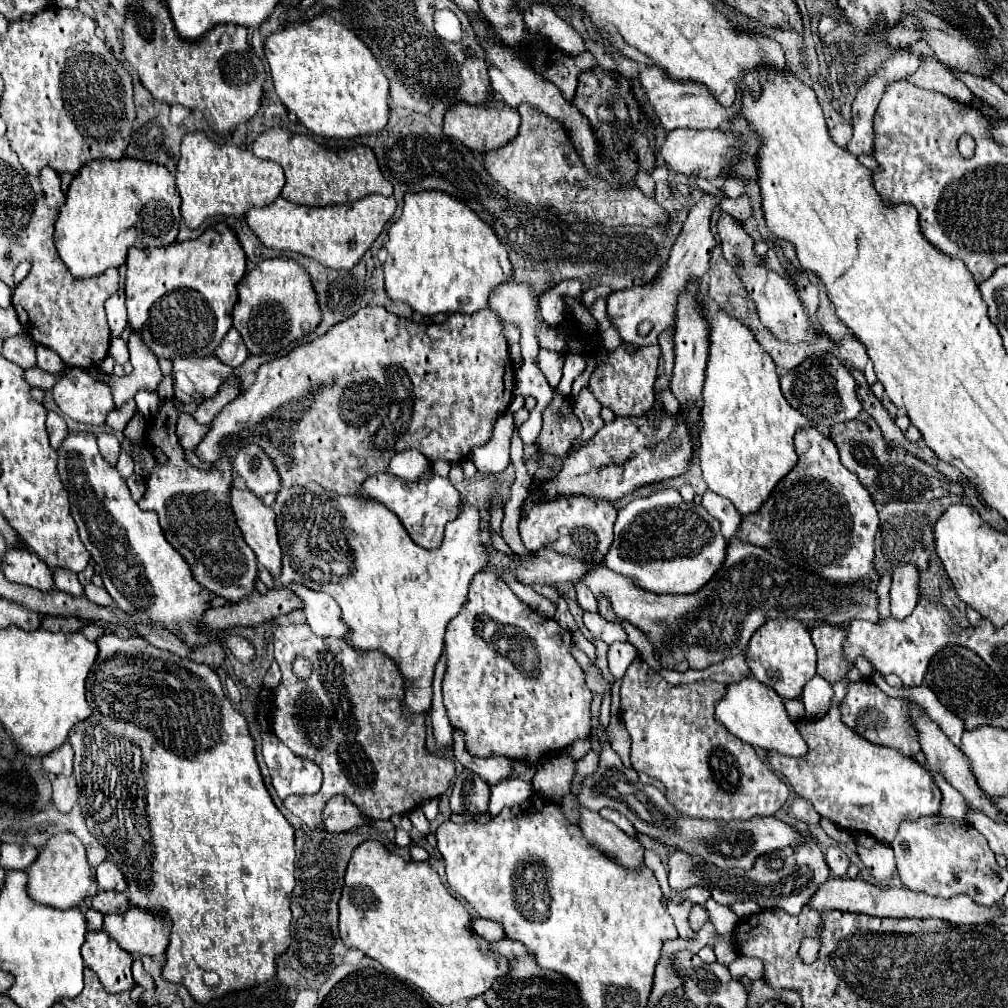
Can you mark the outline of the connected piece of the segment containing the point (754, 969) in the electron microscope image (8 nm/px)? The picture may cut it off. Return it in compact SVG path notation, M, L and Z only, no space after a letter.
M738 956L730 966L730 974L740 982L742 978L748 978L750 982L762 980L762 962L748 958L748 956Z

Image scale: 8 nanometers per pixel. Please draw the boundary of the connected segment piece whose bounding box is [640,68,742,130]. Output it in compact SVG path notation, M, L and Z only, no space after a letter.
M642 68L640 80L642 80L642 86L646 88L650 104L654 106L658 122L666 130L674 130L674 128L698 128L698 130L718 128L724 122L734 120L740 112L740 106L742 106L742 92L740 90L736 90L738 98L734 100L734 104L726 108L720 102L716 102L716 96L706 86L700 86L700 82L676 82L674 78L664 78L664 70Z

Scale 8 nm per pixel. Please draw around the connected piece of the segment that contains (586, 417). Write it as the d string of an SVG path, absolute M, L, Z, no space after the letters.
M582 388L578 398L576 398L576 416L582 422L582 434L580 438L576 438L576 442L572 442L572 446L580 446L582 442L590 440L592 434L596 434L596 430L600 430L600 426L604 426L604 420L600 418L600 402L594 398L594 394L588 388Z

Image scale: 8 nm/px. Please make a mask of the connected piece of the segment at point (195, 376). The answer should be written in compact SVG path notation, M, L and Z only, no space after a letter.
M216 356L208 358L176 358L172 360L174 372L184 372L194 384L194 400L206 400L214 396L224 380L236 378L234 370L222 364Z

